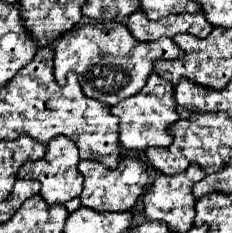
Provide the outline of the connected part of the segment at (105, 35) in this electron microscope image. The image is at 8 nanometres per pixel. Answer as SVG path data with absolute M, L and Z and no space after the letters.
M95 22L77 26L57 40L53 76L55 82L63 86L63 78L69 72L77 72L79 84L89 98L95 98L107 106L115 106L117 102L137 94L147 84L147 78L155 68L153 66L155 60L159 58L175 60L179 56L181 50L177 48L177 44L173 44L171 38L139 42L121 22Z

